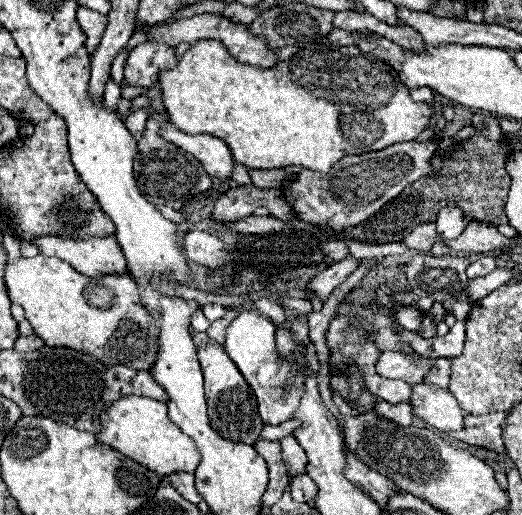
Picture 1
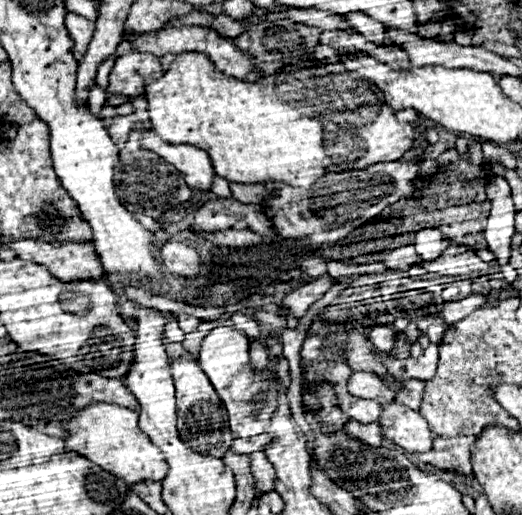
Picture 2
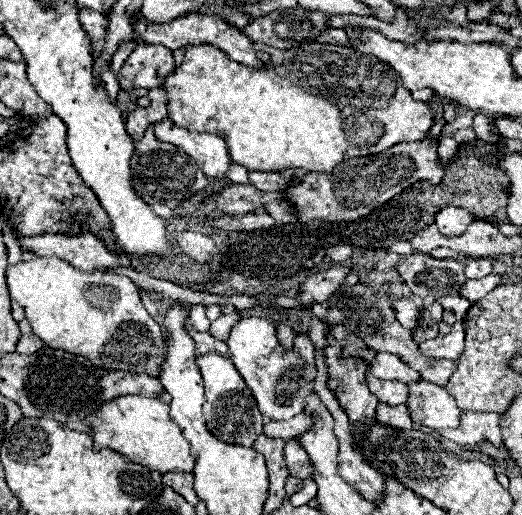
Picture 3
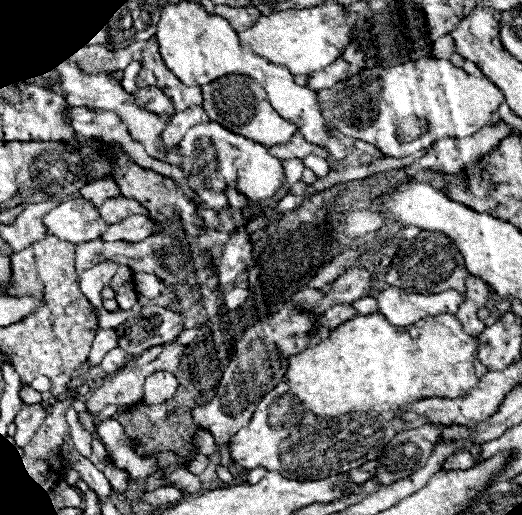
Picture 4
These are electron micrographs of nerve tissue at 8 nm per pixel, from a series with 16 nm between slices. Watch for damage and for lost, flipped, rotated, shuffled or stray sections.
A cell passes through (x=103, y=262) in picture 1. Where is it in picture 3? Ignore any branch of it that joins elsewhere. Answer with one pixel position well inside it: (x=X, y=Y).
(x=85, y=252)

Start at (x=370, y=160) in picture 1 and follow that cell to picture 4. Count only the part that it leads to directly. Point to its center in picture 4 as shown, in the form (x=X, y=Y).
(x=259, y=362)

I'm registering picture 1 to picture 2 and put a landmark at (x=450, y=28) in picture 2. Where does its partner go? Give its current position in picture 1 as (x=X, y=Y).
(x=462, y=5)

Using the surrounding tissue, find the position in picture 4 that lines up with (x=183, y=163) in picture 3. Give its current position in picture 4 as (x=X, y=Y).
(x=416, y=284)

